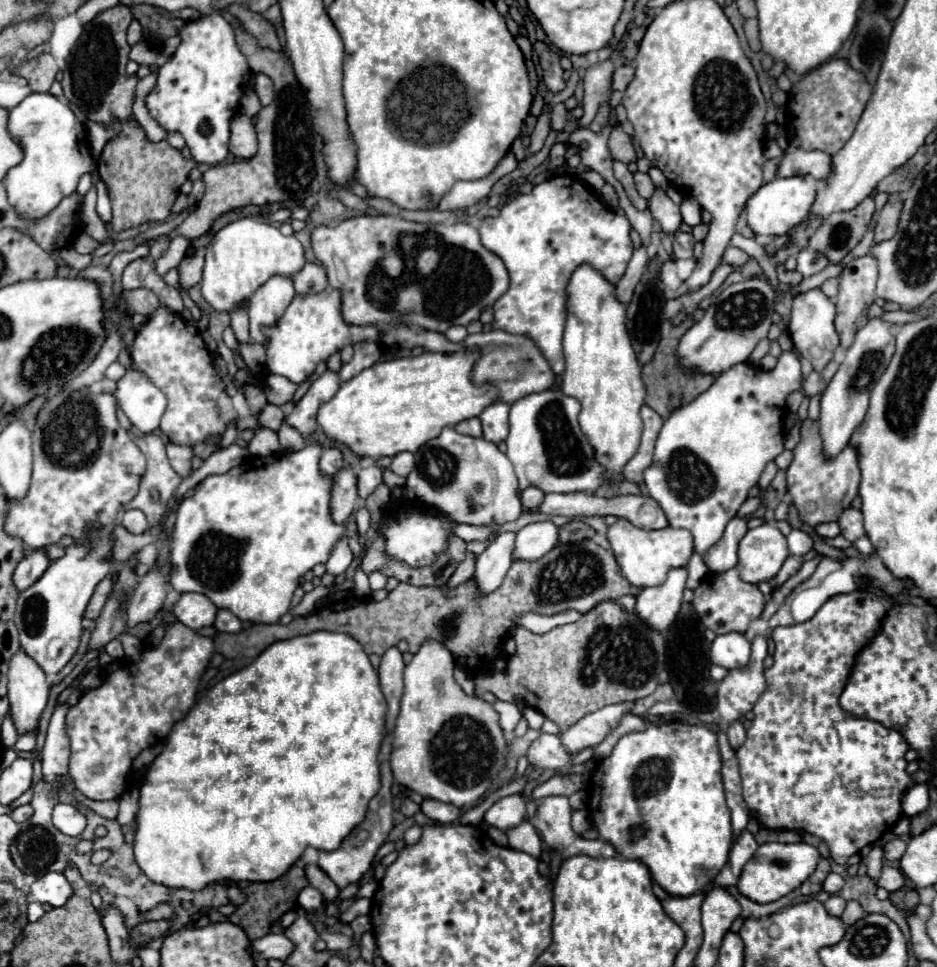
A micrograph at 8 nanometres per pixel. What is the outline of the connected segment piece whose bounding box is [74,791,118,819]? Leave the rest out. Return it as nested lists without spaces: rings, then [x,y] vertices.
[[[74,791],[74,795],[82,805],[94,809],[98,815],[102,815],[106,819],[116,819],[116,815],[118,815],[118,803],[116,801],[90,801],[84,795],[80,795],[78,791]]]

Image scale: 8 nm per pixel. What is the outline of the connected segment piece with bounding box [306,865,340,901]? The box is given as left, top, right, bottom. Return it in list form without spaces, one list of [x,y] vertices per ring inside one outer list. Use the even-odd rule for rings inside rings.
[[[308,865],[306,867],[306,877],[308,877],[310,885],[316,887],[326,897],[326,901],[334,901],[338,897],[340,889],[334,885],[334,881],[318,865]]]

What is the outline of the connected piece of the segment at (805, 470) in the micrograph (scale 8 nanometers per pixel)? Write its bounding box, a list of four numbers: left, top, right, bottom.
[788,419,860,525]

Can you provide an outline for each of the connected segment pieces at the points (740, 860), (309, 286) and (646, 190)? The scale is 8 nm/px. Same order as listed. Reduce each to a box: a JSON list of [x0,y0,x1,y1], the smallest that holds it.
[[728,831,758,877],[292,263,328,295],[634,173,656,199]]

